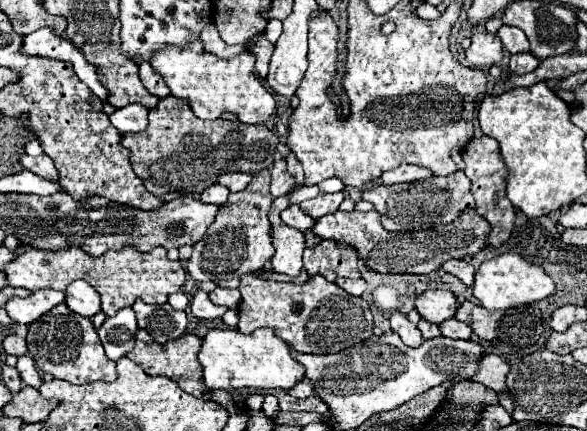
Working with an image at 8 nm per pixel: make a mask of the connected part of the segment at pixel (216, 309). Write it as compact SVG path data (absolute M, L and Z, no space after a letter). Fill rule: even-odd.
M198 289L193 294L193 300L191 300L191 312L197 316L197 318L203 318L203 320L215 320L215 318L221 318L229 308L225 306L215 306L211 300L209 300L208 294Z

